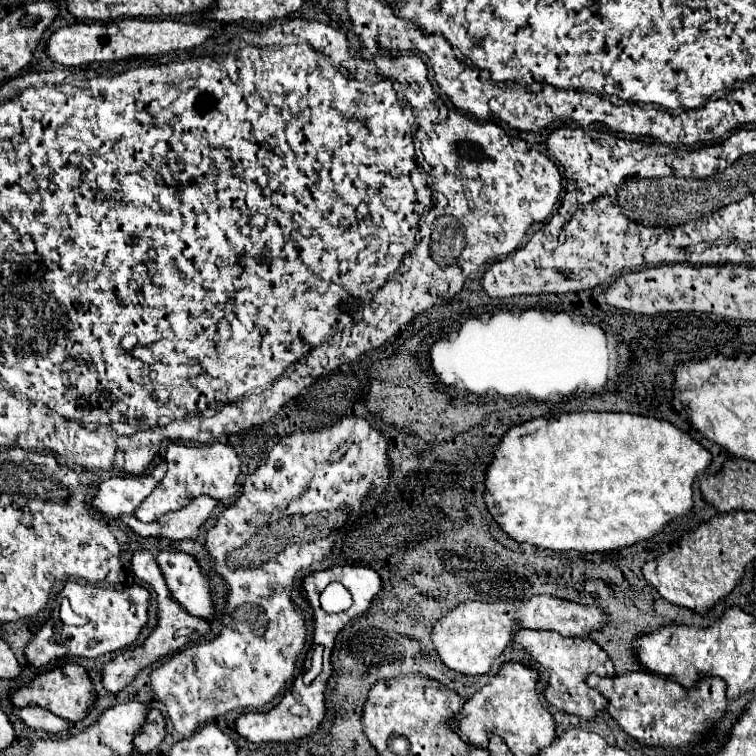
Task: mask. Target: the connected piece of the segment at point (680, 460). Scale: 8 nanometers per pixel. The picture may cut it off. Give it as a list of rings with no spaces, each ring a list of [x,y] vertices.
[[[577,412],[577,414],[555,414],[551,418],[533,418],[519,426],[511,426],[505,436],[499,440],[493,452],[493,460],[485,472],[485,506],[491,514],[493,522],[515,542],[527,542],[545,550],[577,550],[577,552],[605,552],[617,550],[621,546],[631,546],[635,542],[643,542],[657,532],[663,530],[671,520],[681,518],[693,506],[693,480],[699,472],[703,472],[711,464],[711,454],[691,440],[685,432],[675,428],[667,420],[655,420],[649,416],[621,414],[621,412]]]

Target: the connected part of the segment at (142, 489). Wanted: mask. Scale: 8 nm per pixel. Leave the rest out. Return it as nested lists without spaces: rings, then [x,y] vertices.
[[[159,462],[153,470],[141,476],[115,476],[103,480],[91,506],[109,518],[119,518],[119,514],[133,514],[135,506],[151,494],[151,490],[161,482],[167,472],[167,464]]]

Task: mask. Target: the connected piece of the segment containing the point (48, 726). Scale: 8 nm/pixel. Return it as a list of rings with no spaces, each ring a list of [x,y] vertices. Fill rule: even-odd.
[[[25,706],[25,708],[13,708],[13,714],[27,724],[29,728],[47,732],[47,734],[65,734],[69,728],[69,722],[51,714],[49,710],[43,710],[41,706]]]

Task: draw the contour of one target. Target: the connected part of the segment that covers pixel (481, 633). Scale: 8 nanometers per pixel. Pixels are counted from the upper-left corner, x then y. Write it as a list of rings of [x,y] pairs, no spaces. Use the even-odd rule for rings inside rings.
[[[533,596],[521,602],[465,600],[433,624],[431,642],[443,664],[451,670],[465,676],[479,676],[491,670],[493,660],[513,642],[513,632],[519,628],[557,630],[561,636],[589,636],[591,630],[597,630],[603,624],[607,624],[603,610],[579,606],[555,596]]]

